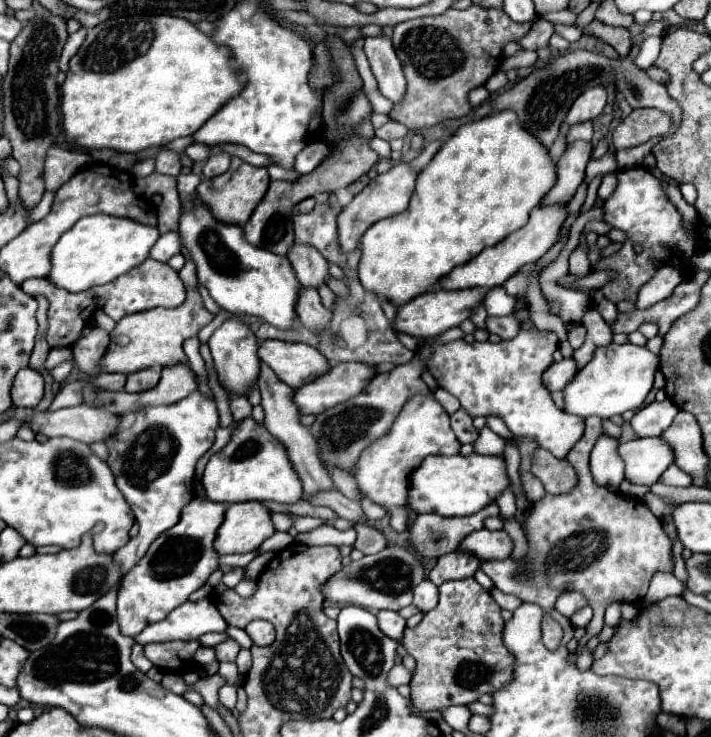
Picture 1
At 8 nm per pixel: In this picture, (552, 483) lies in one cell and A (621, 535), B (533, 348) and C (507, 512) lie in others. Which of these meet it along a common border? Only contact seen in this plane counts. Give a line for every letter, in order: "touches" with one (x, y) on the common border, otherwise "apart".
A: touches (572, 488)
B: touches (552, 454)
C: apart

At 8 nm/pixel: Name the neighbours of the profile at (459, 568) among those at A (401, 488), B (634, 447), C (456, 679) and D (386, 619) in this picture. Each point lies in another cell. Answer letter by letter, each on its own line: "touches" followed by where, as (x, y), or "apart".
A: apart
B: apart
C: touches (456, 579)
D: apart

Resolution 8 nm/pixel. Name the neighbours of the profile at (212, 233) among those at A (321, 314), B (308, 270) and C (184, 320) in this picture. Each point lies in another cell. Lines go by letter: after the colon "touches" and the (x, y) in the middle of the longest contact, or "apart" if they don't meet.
A: touches (295, 304)
B: touches (293, 270)
C: touches (192, 261)

